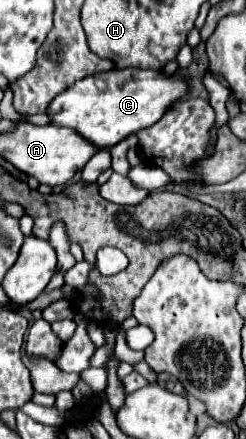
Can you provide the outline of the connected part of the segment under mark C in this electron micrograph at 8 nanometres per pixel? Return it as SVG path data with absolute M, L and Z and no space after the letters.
M123 68L87 76L65 92L57 94L47 108L51 124L73 128L85 140L93 140L97 148L111 148L123 138L157 122L163 112L187 92L185 82L175 76L163 76L157 70Z

